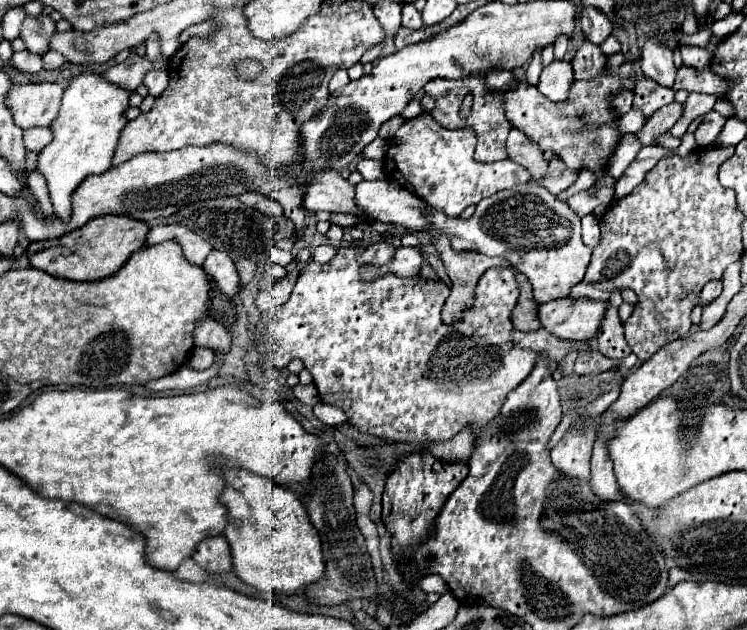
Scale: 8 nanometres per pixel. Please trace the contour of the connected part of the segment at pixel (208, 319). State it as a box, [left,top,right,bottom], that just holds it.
[194,316,230,352]

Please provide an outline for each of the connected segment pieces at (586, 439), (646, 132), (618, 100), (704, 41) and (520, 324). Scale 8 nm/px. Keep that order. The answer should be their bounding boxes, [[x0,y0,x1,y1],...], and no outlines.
[[550,430,594,482],[636,102,682,146],[612,90,634,116],[680,26,712,48],[512,268,540,330]]

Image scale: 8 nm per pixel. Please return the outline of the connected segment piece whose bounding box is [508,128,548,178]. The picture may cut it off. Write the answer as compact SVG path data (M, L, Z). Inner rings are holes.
M512 128L508 134L508 158L522 164L534 178L542 178L548 166L542 152L526 138L524 132L516 128Z

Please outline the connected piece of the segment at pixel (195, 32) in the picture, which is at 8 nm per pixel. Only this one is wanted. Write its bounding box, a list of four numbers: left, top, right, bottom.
[180,22,214,44]

